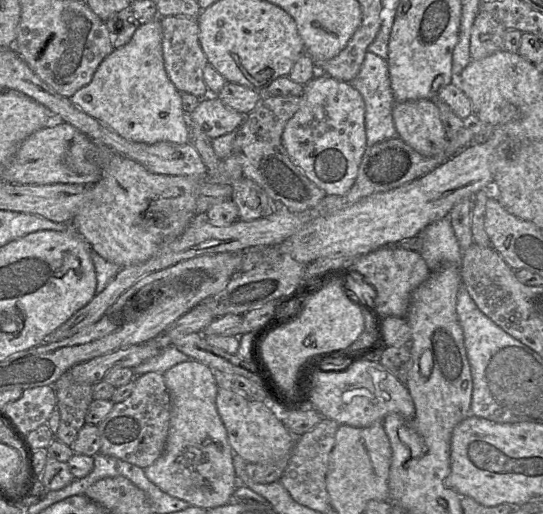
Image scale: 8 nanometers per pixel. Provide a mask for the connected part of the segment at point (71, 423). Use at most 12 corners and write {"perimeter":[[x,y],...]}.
{"perimeter":[[69,370],[53,386],[60,412],[55,438],[71,447],[86,424],[93,385]]}

